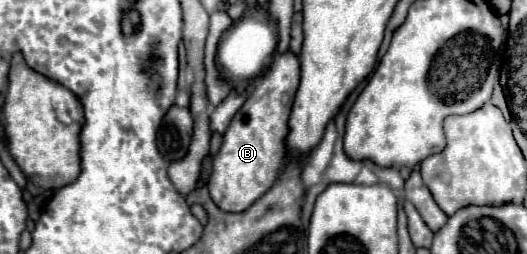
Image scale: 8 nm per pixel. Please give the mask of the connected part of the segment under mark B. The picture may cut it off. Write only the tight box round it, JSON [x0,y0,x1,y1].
[209,50,299,212]

